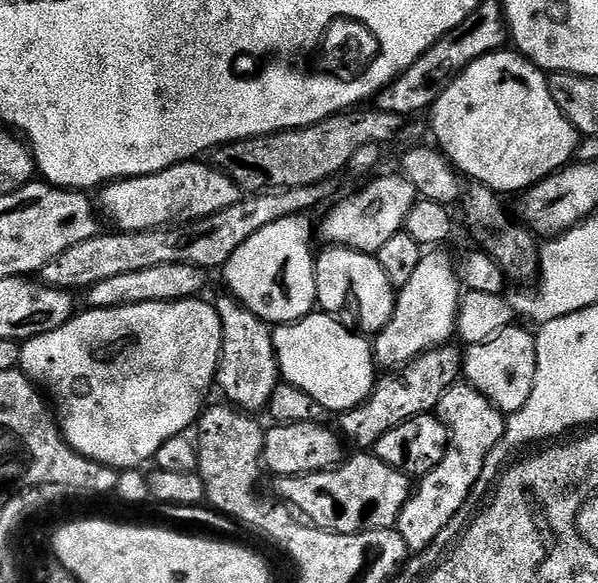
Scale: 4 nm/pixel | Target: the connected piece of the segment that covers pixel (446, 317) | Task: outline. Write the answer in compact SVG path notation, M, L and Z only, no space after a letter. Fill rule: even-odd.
M430 251L420 259L420 267L412 274L412 279L397 290L392 319L373 338L374 364L382 371L398 371L403 366L417 359L423 353L439 346L445 346L455 336L458 328L458 302L460 300L460 282L455 258L450 258L446 251Z

